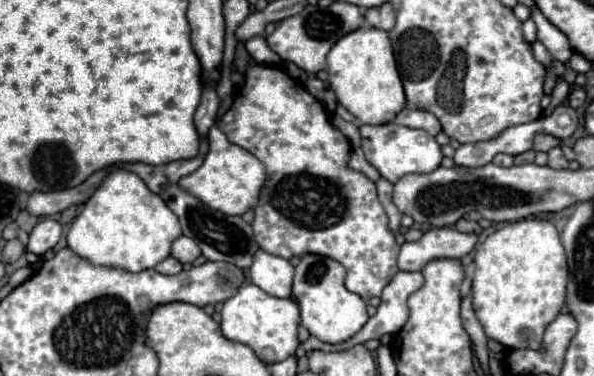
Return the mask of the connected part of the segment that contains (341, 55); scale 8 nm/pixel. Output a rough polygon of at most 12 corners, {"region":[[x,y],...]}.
{"region":[[359,27],[327,55],[337,101],[359,123],[405,107],[389,35]]}

